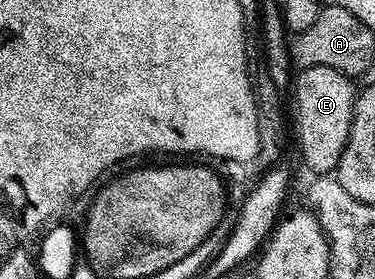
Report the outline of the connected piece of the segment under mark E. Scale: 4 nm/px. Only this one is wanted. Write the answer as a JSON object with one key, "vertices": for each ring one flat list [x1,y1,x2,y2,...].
{"vertices":[[306,68,297,73,296,78,296,134,300,137,300,154,304,162,313,170,313,175,328,176,340,163,346,140,350,136,352,117,356,107,357,87,352,87,353,79,334,68]]}

